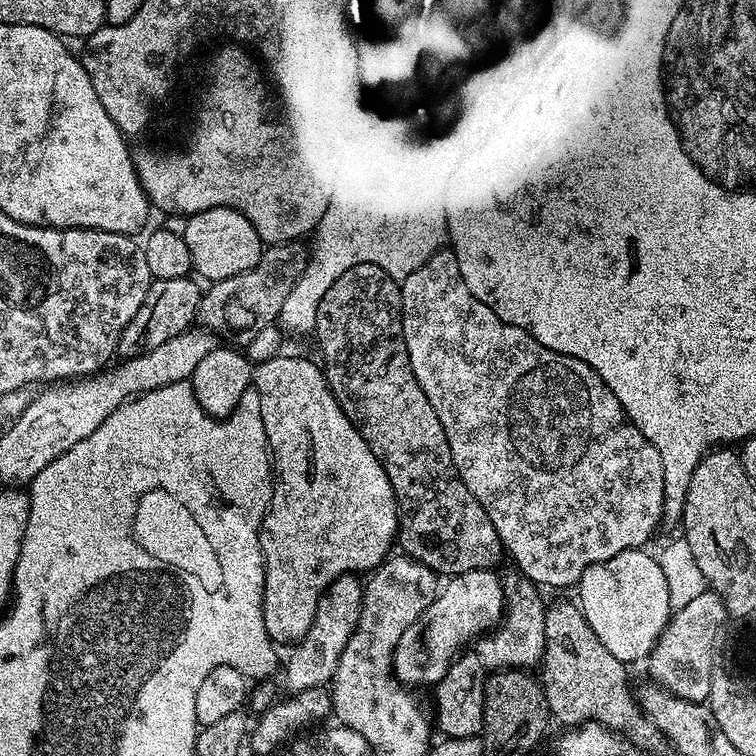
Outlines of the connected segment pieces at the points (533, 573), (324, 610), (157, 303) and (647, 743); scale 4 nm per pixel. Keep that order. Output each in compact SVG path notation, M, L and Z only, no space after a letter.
M441 250L431 256L418 270L411 272L400 284L400 305L402 306L402 326L406 350L410 354L410 366L414 370L414 378L418 378L418 386L430 398L430 406L434 406L434 414L438 414L438 422L442 422L442 430L446 430L446 438L450 446L450 454L454 458L454 466L466 482L466 490L478 498L482 510L494 522L494 530L498 530L498 538L504 544L505 553L520 567L519 575L532 581L537 586L548 588L568 588L579 584L583 572L595 563L604 563L622 551L643 549L652 536L652 531L662 524L664 514L664 475L662 474L662 458L658 450L628 420L622 410L618 398L598 378L586 362L578 362L578 358L570 358L542 346L529 332L513 324L502 322L486 302L478 302L474 294L466 286L462 278L462 270L458 270L458 258L451 250Z
M355 575L340 576L328 587L324 597L318 604L314 622L300 643L291 649L288 656L288 665L284 668L284 680L292 687L293 693L307 688L323 688L331 681L336 673L338 658L342 658L342 650L356 629L364 602L364 584Z
M188 276L174 280L153 280L142 306L138 306L138 314L130 318L126 330L122 330L118 338L116 356L120 358L140 356L147 349L162 346L162 342L170 342L170 338L189 331L196 319L202 295L202 288L195 282L197 283L195 279Z
M575 603L556 604L544 614L546 646L538 679L544 690L548 711L564 726L595 722L624 737L633 749L656 748L662 735L649 716L640 709L634 688L628 685L626 664L610 654L590 628L587 618Z

